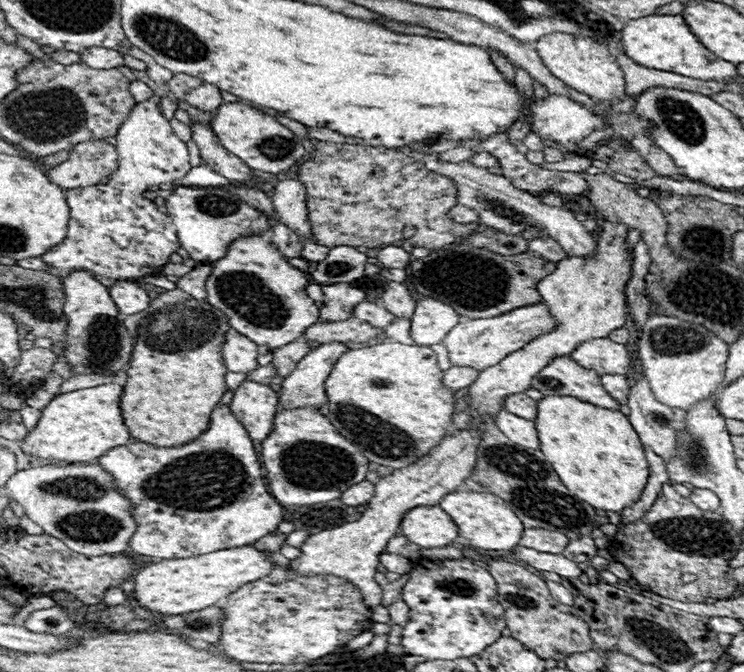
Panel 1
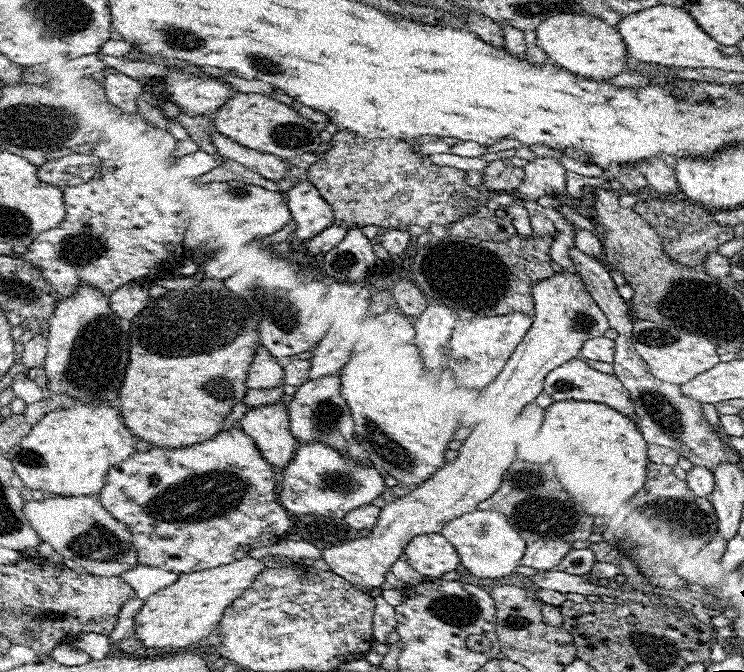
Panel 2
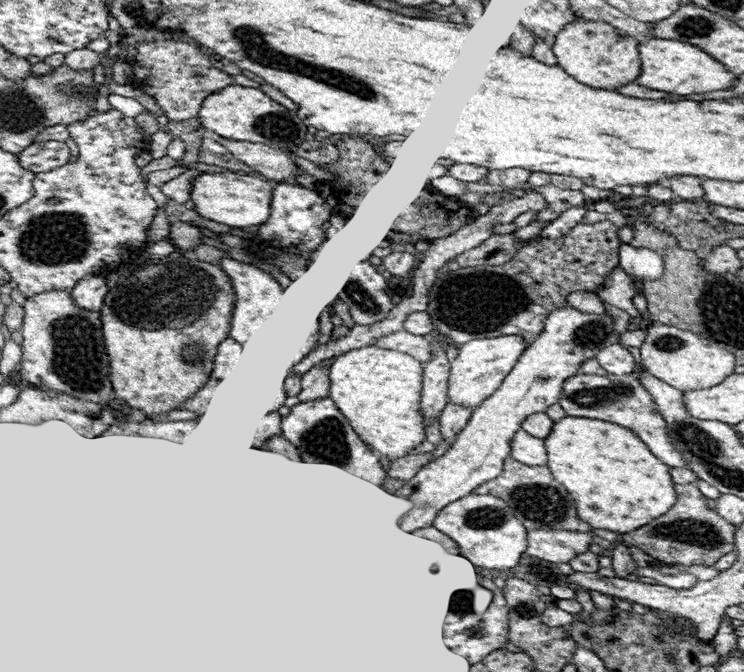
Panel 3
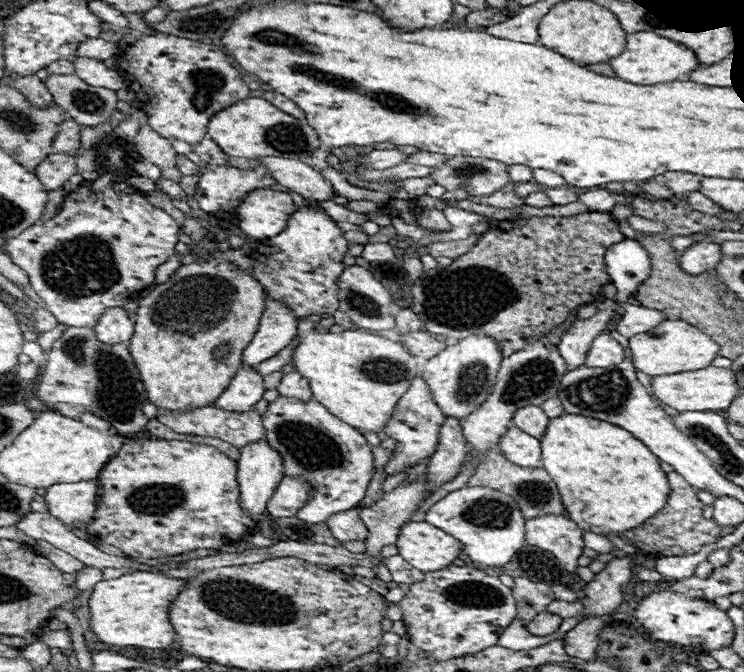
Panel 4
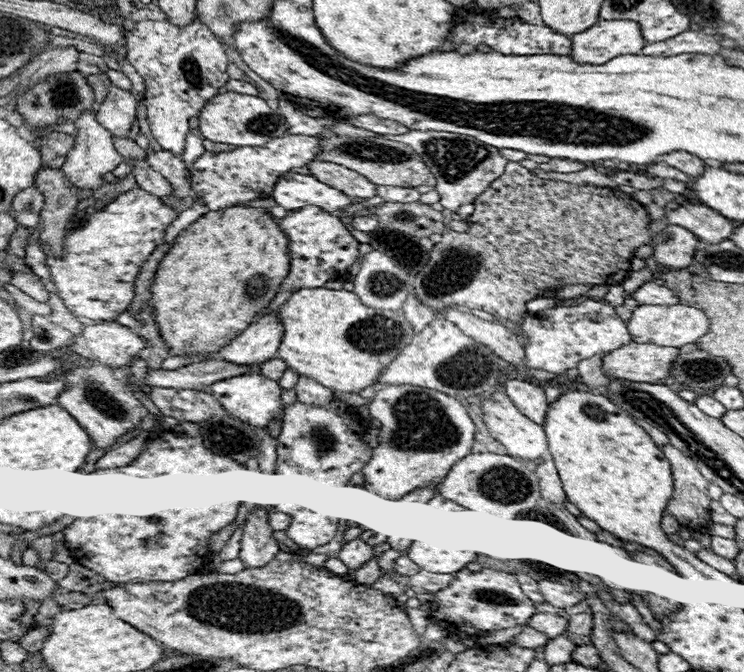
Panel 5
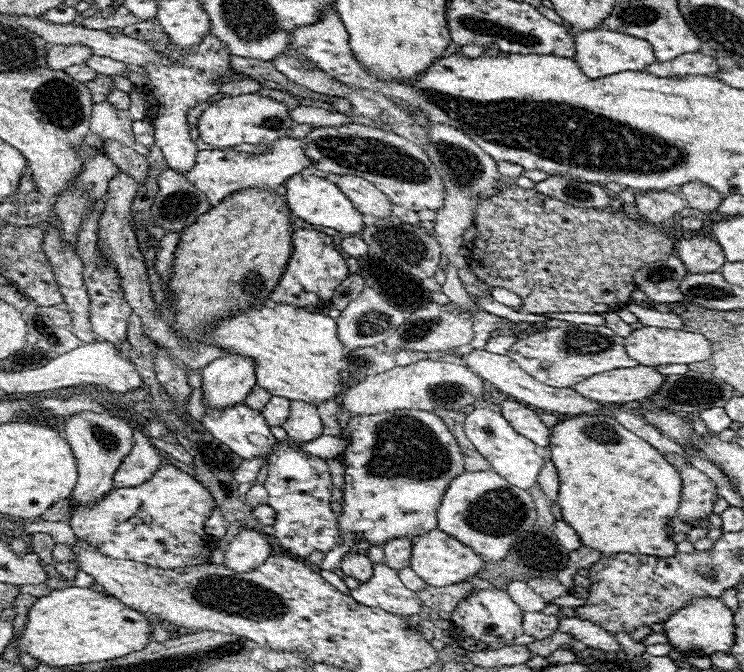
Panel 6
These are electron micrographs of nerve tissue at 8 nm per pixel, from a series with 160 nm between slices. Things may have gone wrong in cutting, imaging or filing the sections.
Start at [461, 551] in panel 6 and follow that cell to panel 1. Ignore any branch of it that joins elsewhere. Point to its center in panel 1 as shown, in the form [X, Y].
[428, 527]

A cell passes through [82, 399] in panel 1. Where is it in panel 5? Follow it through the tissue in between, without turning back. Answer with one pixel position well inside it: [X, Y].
[39, 447]

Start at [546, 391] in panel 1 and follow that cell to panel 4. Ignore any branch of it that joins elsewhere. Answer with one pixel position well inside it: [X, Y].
[612, 394]

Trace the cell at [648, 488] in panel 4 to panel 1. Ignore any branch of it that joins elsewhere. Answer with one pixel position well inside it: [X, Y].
[600, 457]

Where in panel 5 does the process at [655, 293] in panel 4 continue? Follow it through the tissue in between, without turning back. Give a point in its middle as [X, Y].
[743, 329]

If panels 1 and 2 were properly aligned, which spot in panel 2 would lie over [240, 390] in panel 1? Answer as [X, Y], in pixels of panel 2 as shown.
[257, 397]

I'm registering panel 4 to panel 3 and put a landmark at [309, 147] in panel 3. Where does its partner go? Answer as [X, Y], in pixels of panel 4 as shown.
[322, 157]

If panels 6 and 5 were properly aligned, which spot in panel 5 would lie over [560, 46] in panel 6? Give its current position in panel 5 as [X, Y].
[550, 47]

